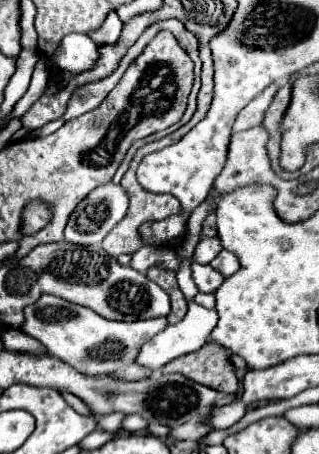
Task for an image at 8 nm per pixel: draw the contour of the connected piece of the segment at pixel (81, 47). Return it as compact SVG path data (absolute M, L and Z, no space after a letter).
M67 34L51 58L45 54L41 54L41 56L45 60L57 64L57 68L61 68L61 70L79 74L79 72L93 68L95 60L97 60L97 44L91 38L87 38L85 34Z

